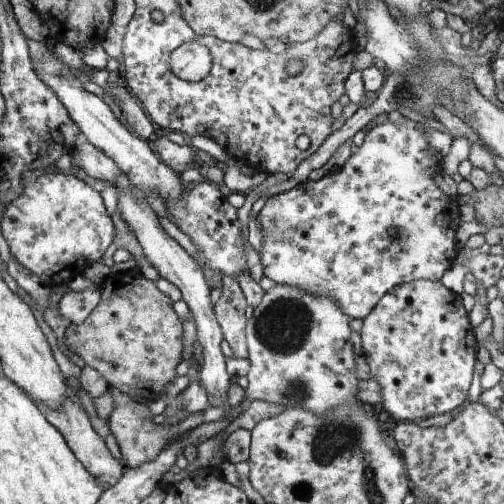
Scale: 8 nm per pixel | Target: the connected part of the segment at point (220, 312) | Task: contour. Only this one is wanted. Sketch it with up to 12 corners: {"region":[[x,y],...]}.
{"region":[[224,276],[213,309],[233,358],[248,358],[248,305],[236,280]]}

